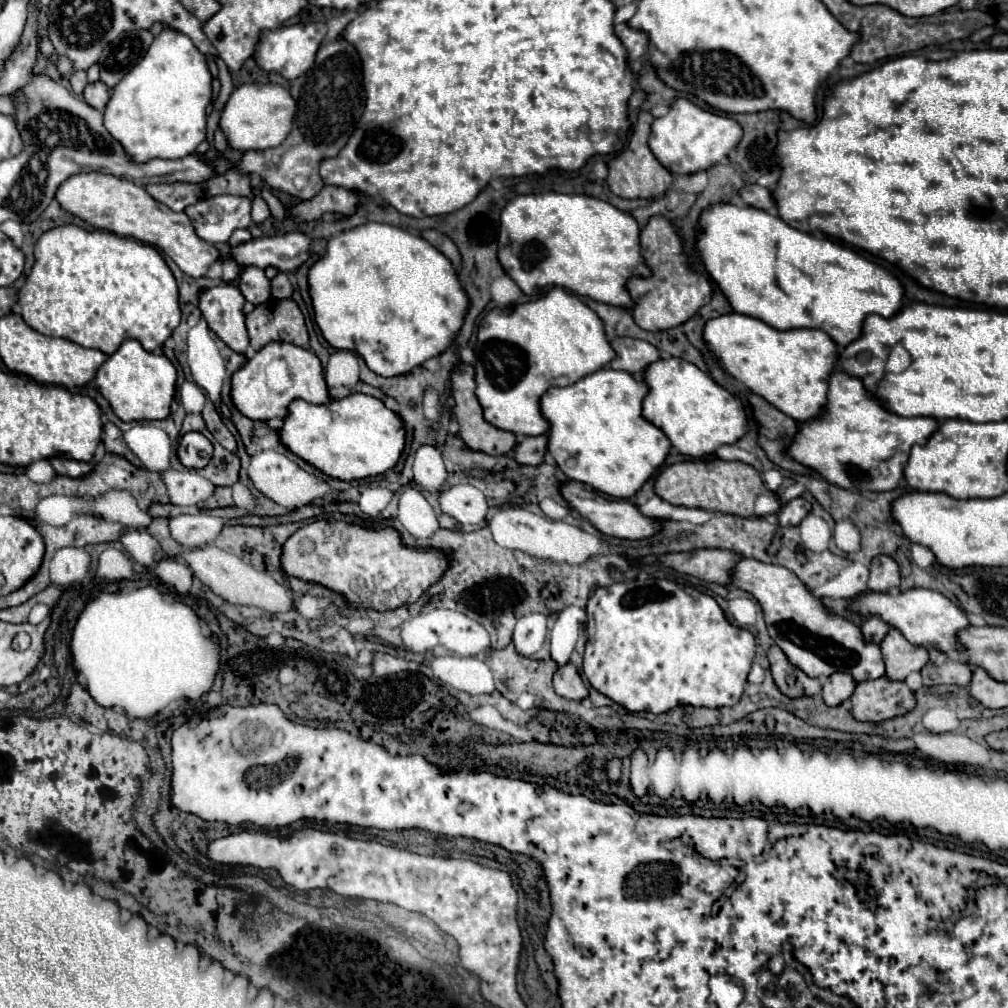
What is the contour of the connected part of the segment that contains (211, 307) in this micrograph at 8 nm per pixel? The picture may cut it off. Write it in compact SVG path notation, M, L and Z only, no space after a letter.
M220 284L202 292L198 308L210 330L224 340L234 352L246 354L248 334L244 326L244 296L232 284Z

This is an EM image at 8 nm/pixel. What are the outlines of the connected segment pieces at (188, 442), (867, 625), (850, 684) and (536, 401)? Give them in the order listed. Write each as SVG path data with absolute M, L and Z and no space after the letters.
M188 432L180 438L178 458L186 468L204 468L212 458L212 442L200 432Z
M870 616L864 620L864 624L860 626L862 630L862 636L868 640L868 642L874 642L874 644L880 644L884 640L884 636L888 634L890 626L886 622L882 622L880 618L876 616Z
M834 672L824 680L822 698L828 706L838 706L838 704L842 704L844 700L848 700L852 696L854 688L856 688L856 682L850 674Z
M550 288L536 300L516 304L514 308L492 308L486 314L484 324L478 328L478 340L474 346L476 364L474 380L478 402L484 410L486 422L516 436L542 436L548 432L548 422L540 414L540 396L550 386L570 386L610 364L614 350L606 340L600 318L574 294L564 288Z

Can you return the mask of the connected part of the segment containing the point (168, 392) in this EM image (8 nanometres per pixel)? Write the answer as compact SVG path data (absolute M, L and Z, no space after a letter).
M124 340L120 348L96 370L94 382L120 420L162 420L170 414L170 404L174 400L176 368L166 356L146 352L136 340Z

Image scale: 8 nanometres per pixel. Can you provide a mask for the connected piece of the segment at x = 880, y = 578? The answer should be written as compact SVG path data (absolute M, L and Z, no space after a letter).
M876 556L870 564L868 588L876 592L894 592L900 586L898 564L890 556Z

